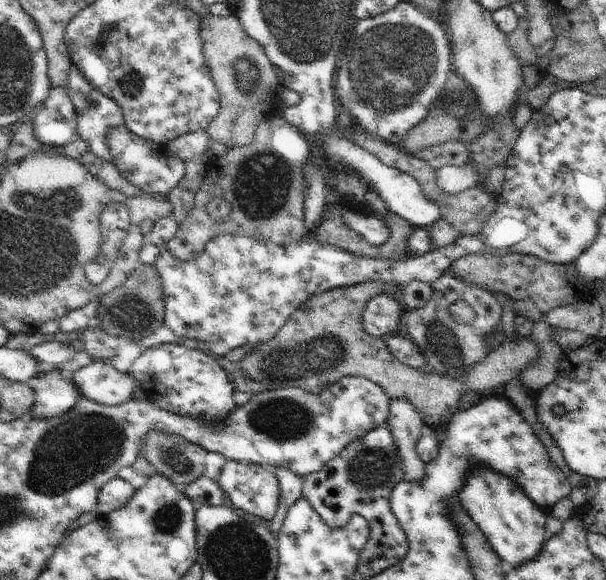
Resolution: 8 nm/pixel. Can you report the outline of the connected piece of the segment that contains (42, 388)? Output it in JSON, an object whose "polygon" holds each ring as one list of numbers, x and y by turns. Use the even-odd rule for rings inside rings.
{"polygon":[[51,369,39,373,35,379,30,379,30,386,35,391,35,403,30,417,37,419,53,419,69,409,73,409,83,395,73,385,72,378,63,379,59,369]]}

